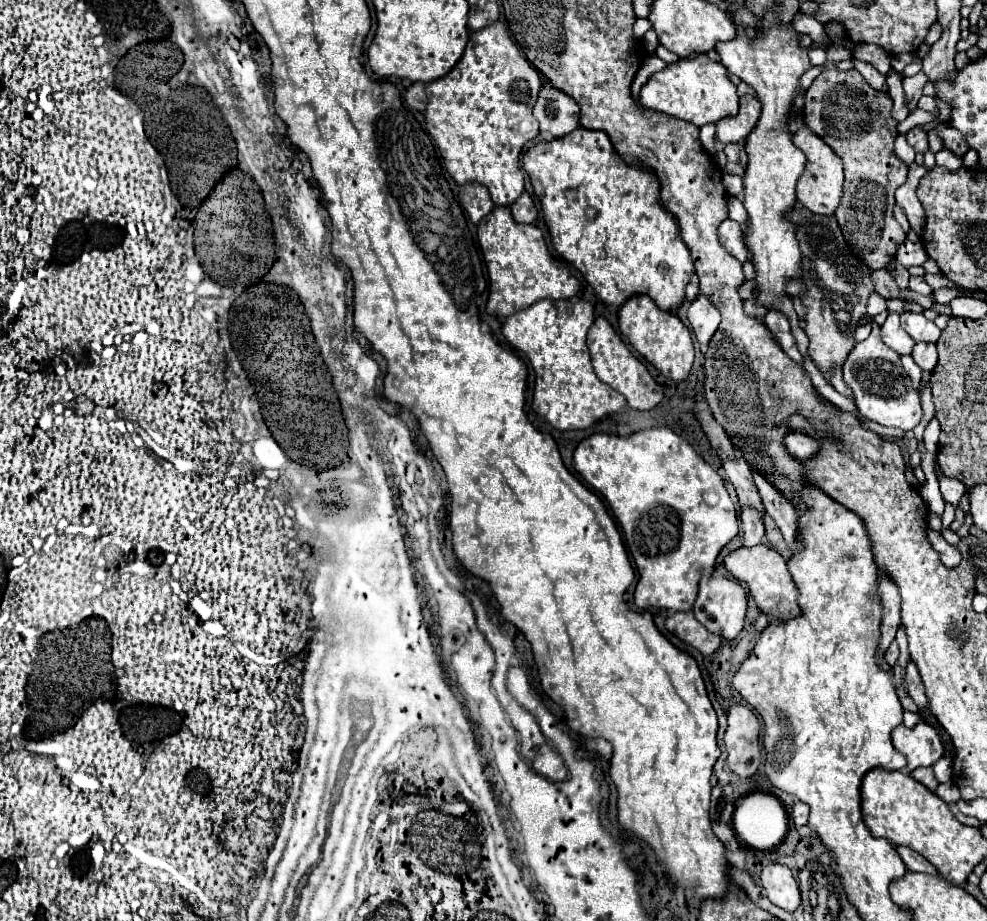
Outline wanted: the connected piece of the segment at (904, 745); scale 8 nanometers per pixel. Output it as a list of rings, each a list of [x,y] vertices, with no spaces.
[[[923,721],[913,729],[907,729],[905,725],[893,729],[893,745],[899,753],[905,755],[907,773],[915,771],[917,767],[931,767],[937,759],[943,757],[943,743],[937,731]]]

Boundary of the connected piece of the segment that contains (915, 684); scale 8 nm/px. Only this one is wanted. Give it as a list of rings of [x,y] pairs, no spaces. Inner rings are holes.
[[[913,661],[907,663],[907,691],[911,695],[911,699],[919,705],[919,707],[925,707],[927,705],[927,697],[925,697],[925,687],[921,683],[921,675],[917,671],[917,665]]]

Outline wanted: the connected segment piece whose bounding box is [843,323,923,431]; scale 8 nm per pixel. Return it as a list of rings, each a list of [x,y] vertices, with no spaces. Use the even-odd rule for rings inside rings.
[[[873,323],[871,335],[857,343],[849,353],[843,367],[843,379],[855,393],[855,405],[861,417],[885,427],[897,427],[901,431],[913,431],[919,425],[923,417],[921,391],[915,389],[911,377],[905,375],[899,355],[883,343],[877,323]]]

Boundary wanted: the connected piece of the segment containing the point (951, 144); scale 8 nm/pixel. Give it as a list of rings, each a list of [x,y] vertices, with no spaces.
[[[953,127],[939,129],[939,135],[945,141],[945,147],[951,149],[955,155],[965,155],[967,153],[969,147],[965,145],[965,139],[961,139],[961,133],[959,131],[953,131]]]

